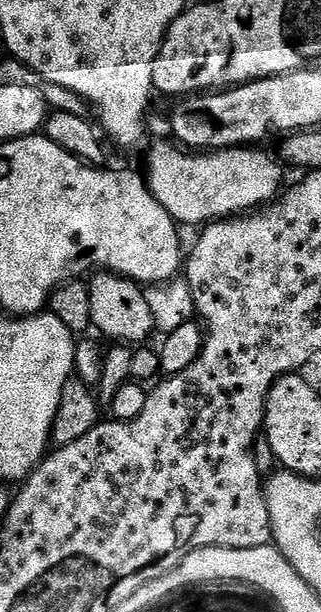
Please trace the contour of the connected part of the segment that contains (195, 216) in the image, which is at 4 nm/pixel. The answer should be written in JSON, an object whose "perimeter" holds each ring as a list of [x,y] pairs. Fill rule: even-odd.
{"perimeter":[[[156,142],[149,148],[146,181],[149,192],[177,224],[184,225],[185,222],[200,228],[222,218],[247,214],[268,205],[285,185],[285,167],[277,159],[276,163],[270,155],[263,154],[260,148],[189,152],[168,142]]]}

